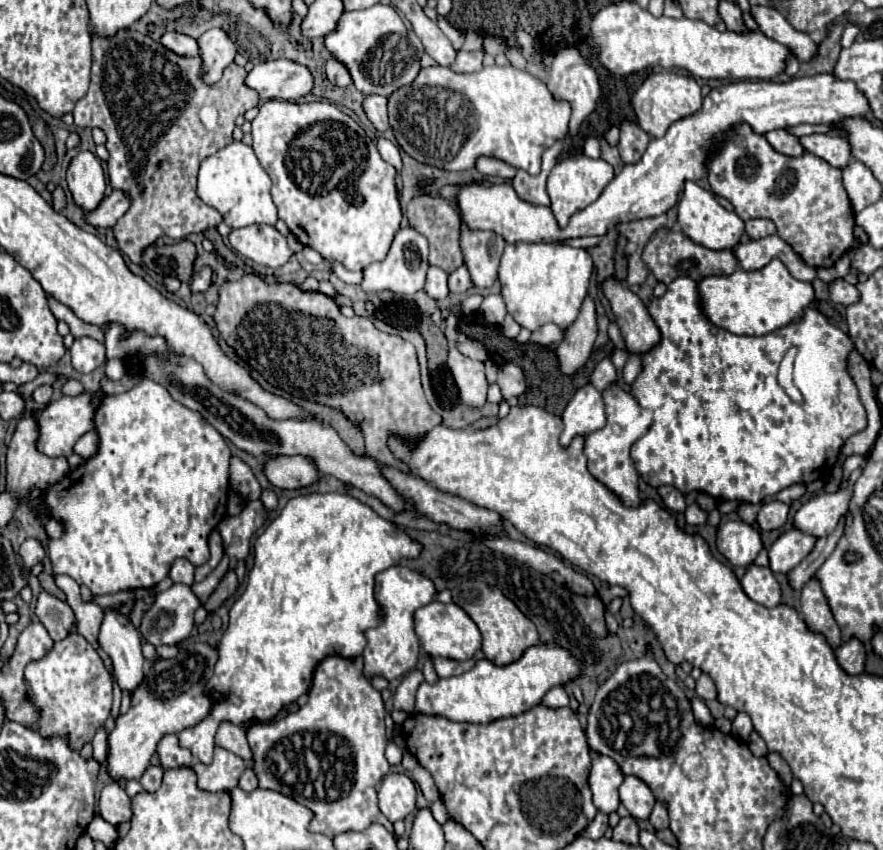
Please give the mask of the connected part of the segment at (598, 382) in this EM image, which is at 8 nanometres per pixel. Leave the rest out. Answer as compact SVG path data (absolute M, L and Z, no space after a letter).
M609 357L598 363L591 375L592 385L599 391L603 391L617 381L616 369Z

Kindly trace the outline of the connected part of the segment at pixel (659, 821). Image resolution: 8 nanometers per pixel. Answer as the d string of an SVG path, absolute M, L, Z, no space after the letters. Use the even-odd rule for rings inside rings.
M656 802L652 814L650 814L650 822L656 830L662 830L662 828L668 828L668 812L666 812L666 806L662 802Z

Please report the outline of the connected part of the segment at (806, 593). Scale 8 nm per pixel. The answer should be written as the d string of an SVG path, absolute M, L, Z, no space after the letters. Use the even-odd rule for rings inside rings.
M814 578L802 588L802 616L806 618L808 626L822 632L832 648L840 644L840 628L834 622L832 610L826 602L826 596L822 594L822 588Z

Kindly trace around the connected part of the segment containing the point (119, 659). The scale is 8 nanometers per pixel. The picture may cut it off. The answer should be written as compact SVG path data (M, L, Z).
M114 608L104 610L98 642L112 658L120 688L132 692L144 678L144 656L140 646L140 634L130 618Z

